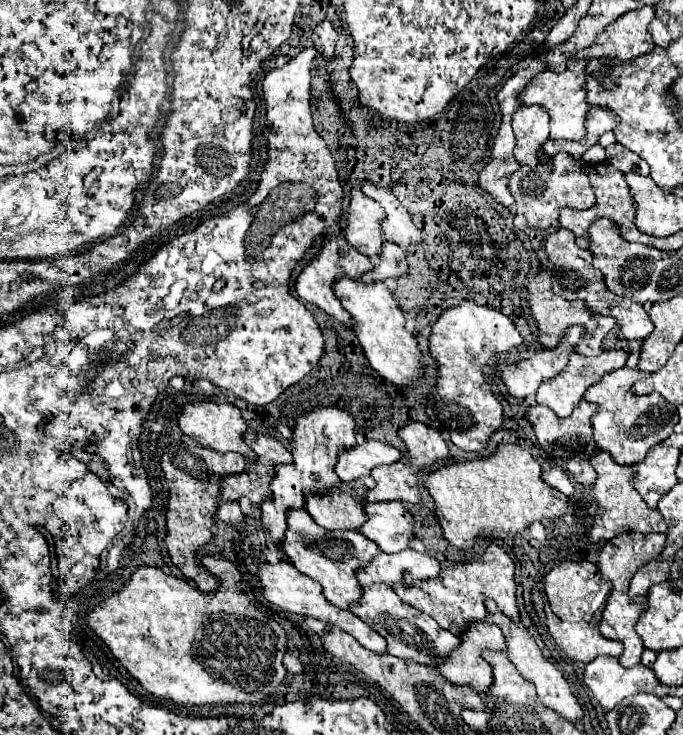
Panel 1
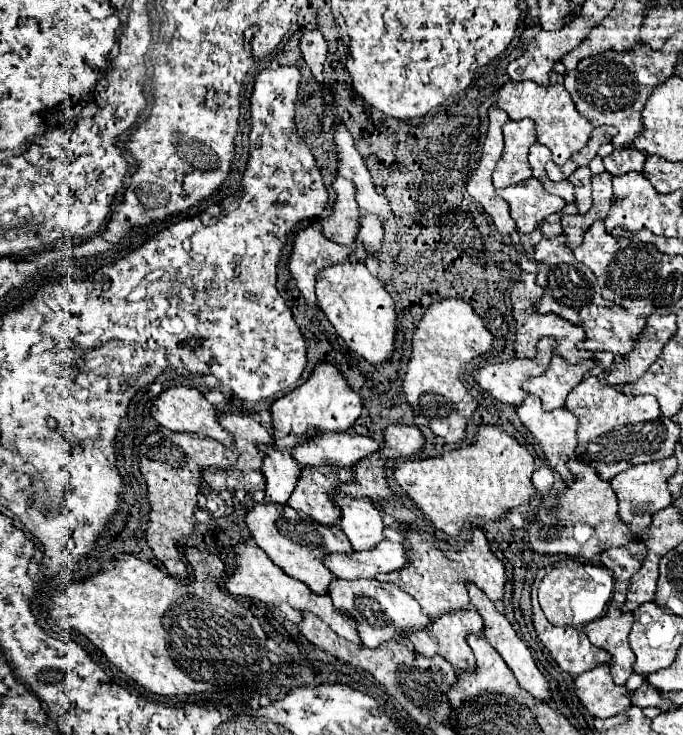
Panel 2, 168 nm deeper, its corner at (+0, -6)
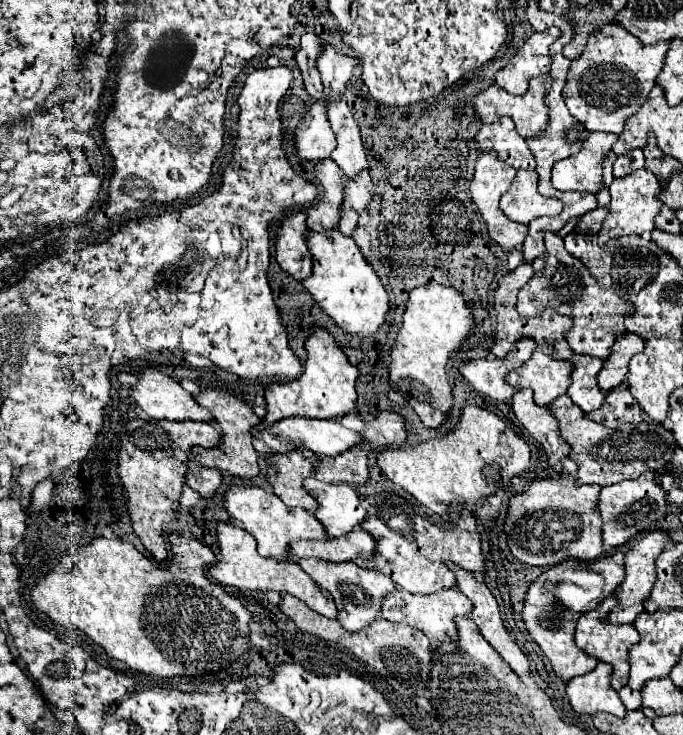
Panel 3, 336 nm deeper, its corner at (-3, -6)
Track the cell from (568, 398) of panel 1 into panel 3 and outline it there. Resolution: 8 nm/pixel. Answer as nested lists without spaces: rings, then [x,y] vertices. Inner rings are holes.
[[[538,346],[522,368],[506,376],[508,384],[516,388],[532,388],[538,406],[548,406],[552,400],[566,394],[570,384],[572,362],[554,360],[552,352],[552,346]]]

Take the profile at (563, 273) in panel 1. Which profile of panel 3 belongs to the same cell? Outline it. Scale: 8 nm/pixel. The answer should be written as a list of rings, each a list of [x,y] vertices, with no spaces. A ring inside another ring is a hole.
[[[554,232],[546,234],[546,254],[532,262],[534,276],[528,284],[518,292],[518,312],[520,316],[538,316],[546,308],[566,314],[574,320],[574,328],[566,332],[566,340],[570,348],[578,354],[588,354],[596,358],[608,358],[612,354],[612,344],[618,336],[626,332],[624,320],[628,314],[620,310],[610,312],[606,316],[606,290],[598,284],[594,276],[590,276],[588,268],[570,252],[566,252],[562,238]]]

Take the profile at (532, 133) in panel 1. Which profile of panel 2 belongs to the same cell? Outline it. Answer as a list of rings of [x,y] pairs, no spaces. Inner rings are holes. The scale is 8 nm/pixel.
[[[509,120],[503,126],[503,140],[505,140],[505,148],[493,172],[495,188],[507,188],[531,176],[527,152],[529,152],[529,146],[535,142],[533,122],[531,120],[517,120],[517,122]]]

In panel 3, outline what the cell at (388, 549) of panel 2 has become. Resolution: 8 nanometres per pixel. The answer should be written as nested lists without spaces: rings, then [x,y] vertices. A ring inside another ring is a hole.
[[[356,528],[348,536],[332,538],[324,542],[298,540],[292,544],[294,560],[318,558],[326,562],[354,562],[356,558],[370,560],[376,554],[376,538],[362,528]]]

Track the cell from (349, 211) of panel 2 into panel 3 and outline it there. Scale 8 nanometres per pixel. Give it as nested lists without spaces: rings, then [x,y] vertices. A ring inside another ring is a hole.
[[[330,158],[318,162],[314,174],[322,182],[324,194],[316,202],[316,206],[306,210],[308,228],[314,232],[328,232],[332,228],[338,228],[342,220],[342,200],[344,200],[346,182],[342,170]]]

